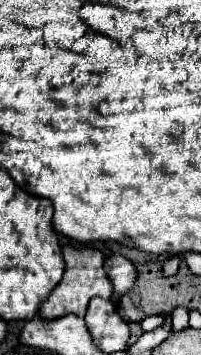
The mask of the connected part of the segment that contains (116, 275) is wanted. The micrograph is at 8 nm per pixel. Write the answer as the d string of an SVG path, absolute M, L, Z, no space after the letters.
M112 254L110 258L106 258L104 268L106 268L108 278L114 284L114 296L112 296L112 300L116 302L136 282L136 268L122 254Z

